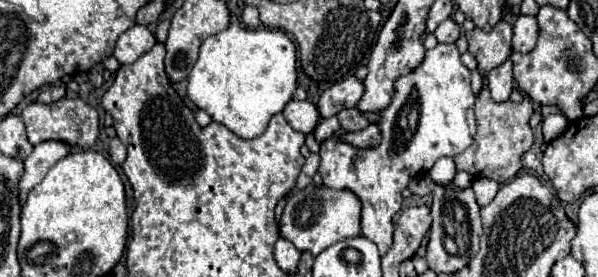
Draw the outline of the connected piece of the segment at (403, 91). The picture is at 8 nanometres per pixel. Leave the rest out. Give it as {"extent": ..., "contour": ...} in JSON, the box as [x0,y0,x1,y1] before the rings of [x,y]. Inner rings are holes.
{"extent":[319,44,475,256],"contour":[[[437,44],[433,50],[425,52],[425,60],[407,76],[399,78],[395,82],[395,96],[387,110],[381,112],[381,144],[357,150],[345,142],[339,142],[339,138],[329,138],[321,142],[321,164],[319,174],[323,178],[323,184],[337,190],[351,190],[361,198],[363,210],[361,210],[361,228],[363,236],[377,244],[379,254],[385,256],[387,250],[393,244],[393,216],[399,212],[403,204],[401,190],[407,188],[409,180],[423,174],[423,170],[431,170],[431,166],[441,156],[457,156],[465,148],[473,144],[475,136],[475,114],[473,114],[473,102],[475,94],[471,90],[471,72],[461,64],[459,50],[455,44]]]}

